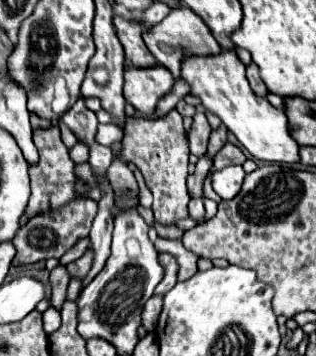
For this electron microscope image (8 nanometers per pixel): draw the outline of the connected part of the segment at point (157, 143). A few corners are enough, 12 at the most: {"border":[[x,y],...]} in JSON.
{"border":[[182,115],[128,117],[122,151],[154,195],[154,217],[188,217]]}

